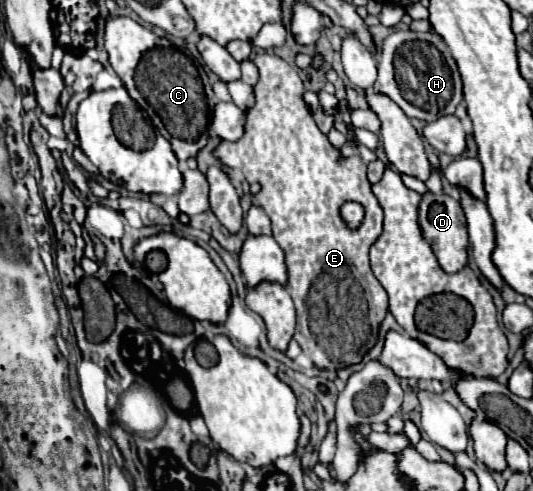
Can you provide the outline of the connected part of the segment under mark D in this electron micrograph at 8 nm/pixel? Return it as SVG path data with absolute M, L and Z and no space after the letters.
M426 192L422 196L422 202L420 202L420 210L418 210L418 224L422 228L422 234L424 238L428 240L428 244L432 246L436 258L438 258L438 264L444 272L458 272L466 266L468 262L468 254L466 254L466 248L468 248L468 232L466 232L466 218L464 218L464 212L460 208L460 202L446 196L446 194L432 194L432 192Z

